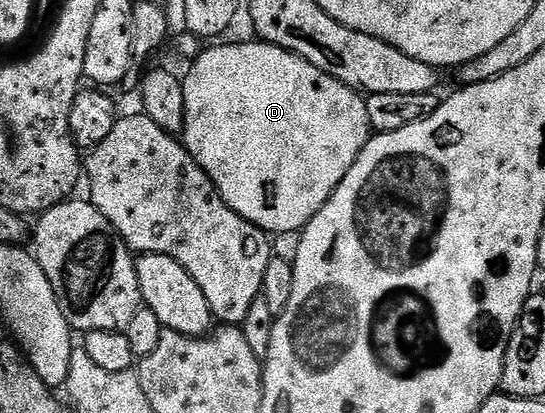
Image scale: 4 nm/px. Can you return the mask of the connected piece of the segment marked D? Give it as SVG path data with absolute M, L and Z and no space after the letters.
M253 40L254 42L238 42L235 46L218 46L222 44L214 44L211 50L203 49L198 57L189 63L190 71L184 74L182 78L182 87L184 88L184 128L180 135L180 141L186 147L186 151L196 160L196 164L200 164L200 168L212 180L212 184L220 192L220 196L228 204L228 208L232 208L241 218L248 220L253 226L259 226L266 231L267 235L273 236L280 232L292 232L293 230L305 230L306 225L310 223L316 216L316 212L320 212L320 208L328 199L330 199L335 188L340 184L340 180L344 180L344 176L348 176L348 168L352 168L352 164L356 160L356 156L360 156L360 152L364 148L364 144L372 137L370 121L368 120L368 108L366 107L366 98L357 90L353 90L351 86L346 86L340 80L336 80L332 76L328 76L324 72L320 72L320 68L316 68L312 64L308 64L308 60L304 60L300 56L296 56L292 52L288 52L279 46L273 46L271 42L261 40Z

